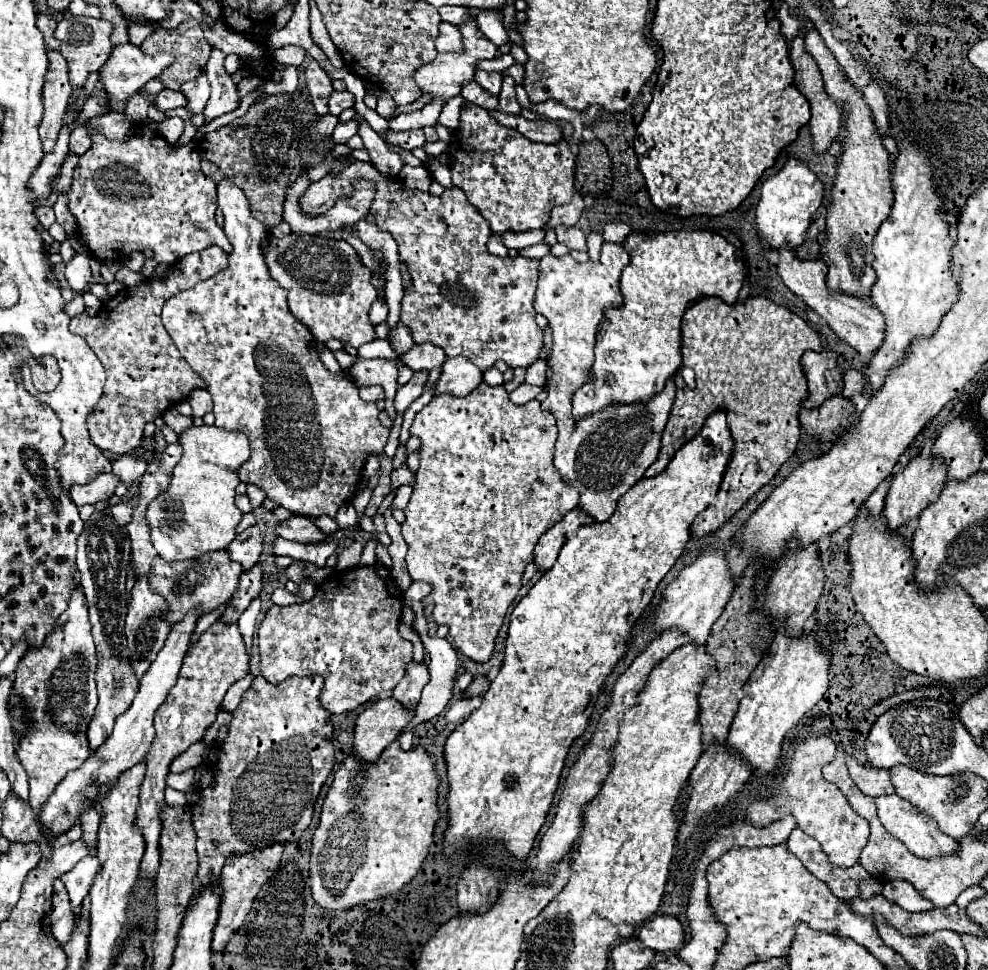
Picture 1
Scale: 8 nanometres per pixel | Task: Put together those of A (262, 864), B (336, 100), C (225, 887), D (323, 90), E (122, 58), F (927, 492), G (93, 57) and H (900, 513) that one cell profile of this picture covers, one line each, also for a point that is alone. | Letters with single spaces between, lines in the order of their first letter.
A C
B
D
E
F H
G

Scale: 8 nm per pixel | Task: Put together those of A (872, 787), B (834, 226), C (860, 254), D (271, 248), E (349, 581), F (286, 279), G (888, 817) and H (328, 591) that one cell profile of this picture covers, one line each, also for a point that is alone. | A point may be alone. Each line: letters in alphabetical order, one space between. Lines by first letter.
A
B C
D F
E H
G

